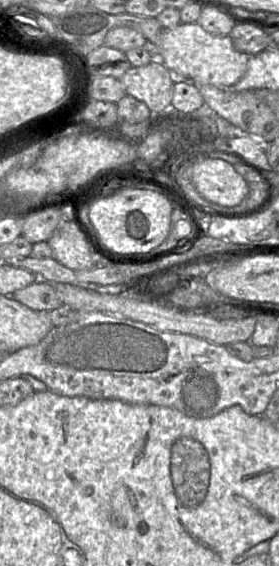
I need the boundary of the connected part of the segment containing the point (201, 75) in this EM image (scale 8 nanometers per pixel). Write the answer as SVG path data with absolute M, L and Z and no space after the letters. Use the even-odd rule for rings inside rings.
M179 23L173 28L166 28L160 42L154 46L154 57L158 58L177 79L193 79L193 83L204 83L216 87L232 87L247 70L250 56L235 48L229 35L216 36L204 30L196 23Z

